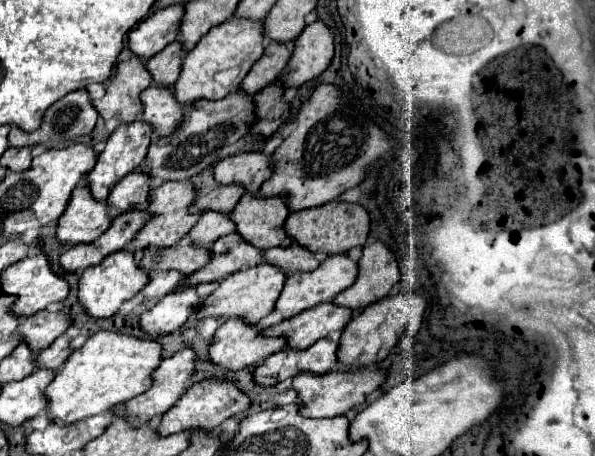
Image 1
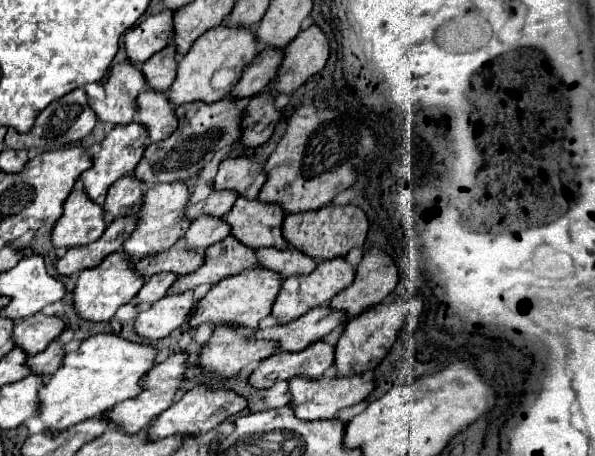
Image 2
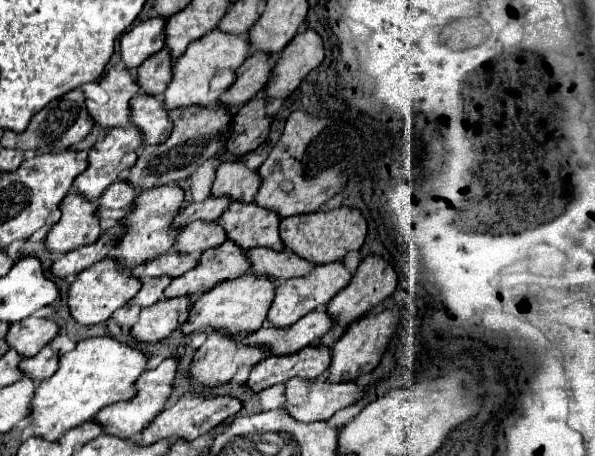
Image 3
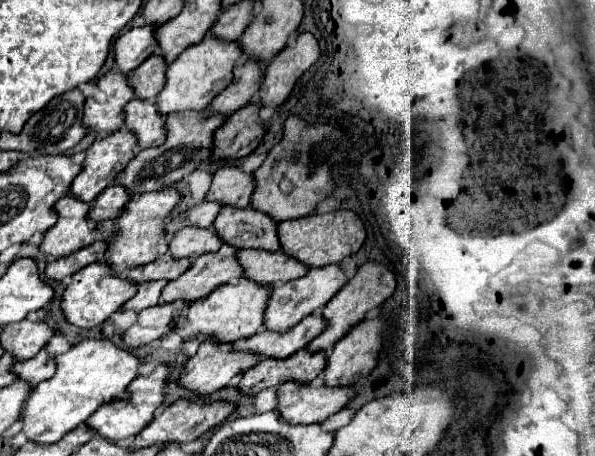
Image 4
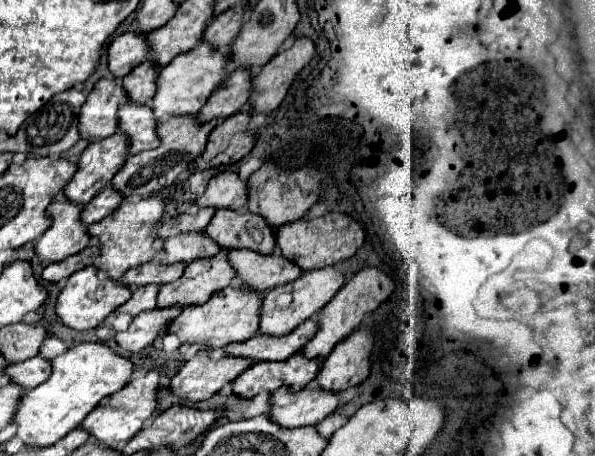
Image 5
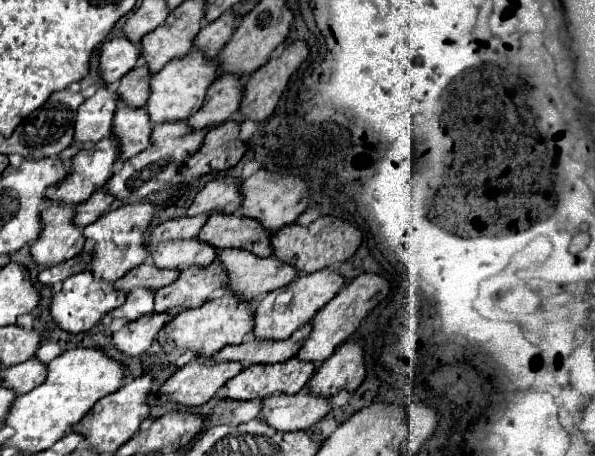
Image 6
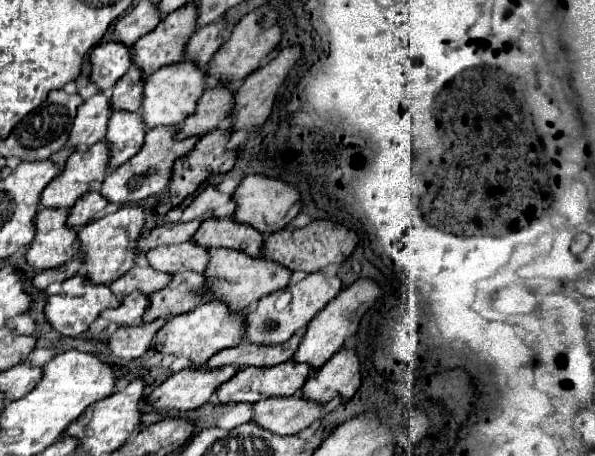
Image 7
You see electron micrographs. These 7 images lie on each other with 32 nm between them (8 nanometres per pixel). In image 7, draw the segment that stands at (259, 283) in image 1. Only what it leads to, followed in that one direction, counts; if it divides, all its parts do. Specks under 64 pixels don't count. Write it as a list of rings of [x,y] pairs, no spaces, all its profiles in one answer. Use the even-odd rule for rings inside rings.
[[[212,302],[212,304],[202,304],[192,312],[186,312],[182,316],[170,318],[154,336],[154,348],[162,356],[176,356],[176,358],[188,358],[190,368],[192,366],[202,366],[212,354],[216,354],[222,348],[236,346],[240,344],[242,328],[244,328],[244,314],[228,314],[224,308],[224,302]]]

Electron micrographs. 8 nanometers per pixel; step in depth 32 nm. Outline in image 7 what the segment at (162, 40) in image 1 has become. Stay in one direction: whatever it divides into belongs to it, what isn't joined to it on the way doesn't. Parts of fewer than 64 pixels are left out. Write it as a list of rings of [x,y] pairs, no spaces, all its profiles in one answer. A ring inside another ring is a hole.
[[[100,44],[96,46],[88,56],[88,76],[90,84],[96,86],[96,90],[108,92],[112,84],[132,66],[132,54],[130,46],[124,44]]]

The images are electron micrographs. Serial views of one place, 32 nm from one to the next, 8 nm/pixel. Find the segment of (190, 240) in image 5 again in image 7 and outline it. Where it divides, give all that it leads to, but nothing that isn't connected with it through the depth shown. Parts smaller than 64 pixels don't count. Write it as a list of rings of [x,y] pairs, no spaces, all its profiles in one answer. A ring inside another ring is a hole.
[[[176,244],[176,246],[160,246],[146,254],[150,266],[156,272],[178,274],[178,272],[202,272],[208,264],[208,250],[196,248],[196,244]]]

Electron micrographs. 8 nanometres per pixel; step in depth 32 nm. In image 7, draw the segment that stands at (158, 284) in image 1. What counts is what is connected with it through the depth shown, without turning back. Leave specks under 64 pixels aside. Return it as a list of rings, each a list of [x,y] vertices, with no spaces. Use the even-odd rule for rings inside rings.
[[[136,292],[136,296],[126,296],[116,310],[104,310],[100,318],[108,320],[110,324],[118,324],[118,326],[138,324],[146,306],[148,306],[148,296]]]

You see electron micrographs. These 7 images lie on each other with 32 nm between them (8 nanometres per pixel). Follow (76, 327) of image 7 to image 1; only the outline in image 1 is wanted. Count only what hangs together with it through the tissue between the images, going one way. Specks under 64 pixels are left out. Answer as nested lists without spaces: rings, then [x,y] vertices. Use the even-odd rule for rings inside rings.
[[[118,250],[108,254],[98,266],[90,266],[82,272],[78,280],[78,302],[90,318],[110,318],[118,312],[118,308],[134,298],[146,284],[148,274],[138,268],[136,258],[128,250]]]

